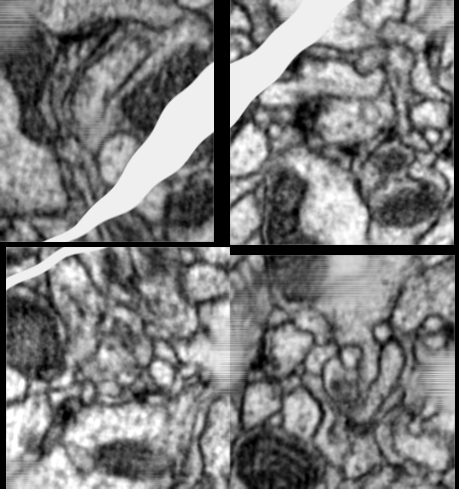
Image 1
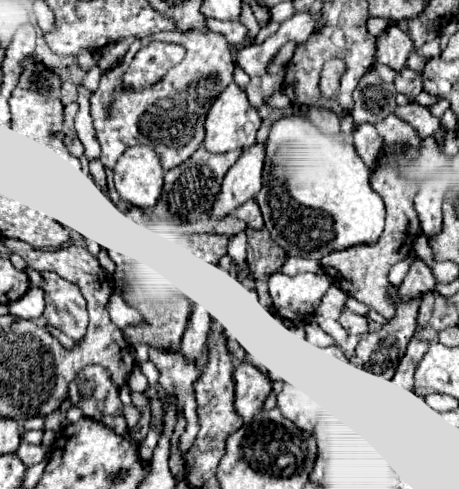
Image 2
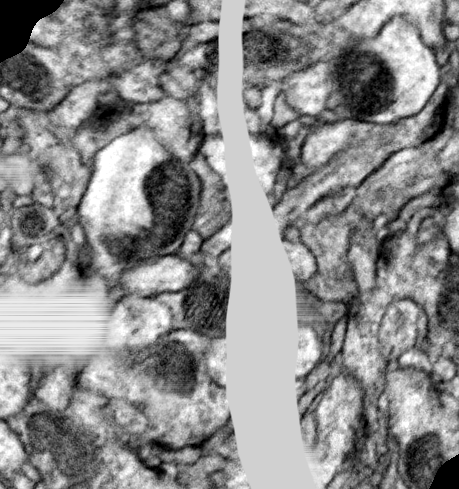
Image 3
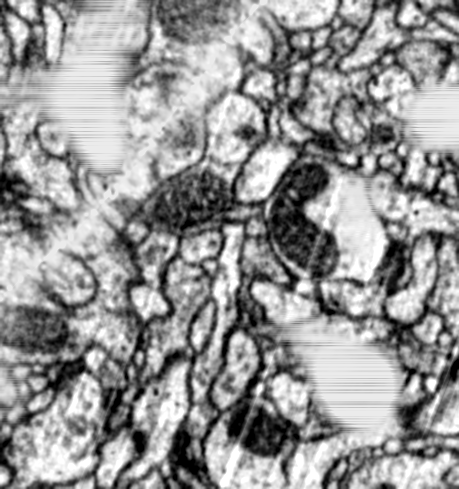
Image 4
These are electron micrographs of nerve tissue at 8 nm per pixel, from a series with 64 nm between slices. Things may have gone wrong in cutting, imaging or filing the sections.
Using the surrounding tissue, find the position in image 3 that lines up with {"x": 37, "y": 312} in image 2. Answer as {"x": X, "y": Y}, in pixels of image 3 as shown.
{"x": 417, "y": 350}

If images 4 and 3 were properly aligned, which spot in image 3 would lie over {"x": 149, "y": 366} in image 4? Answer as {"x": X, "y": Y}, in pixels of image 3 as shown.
{"x": 400, "y": 207}

